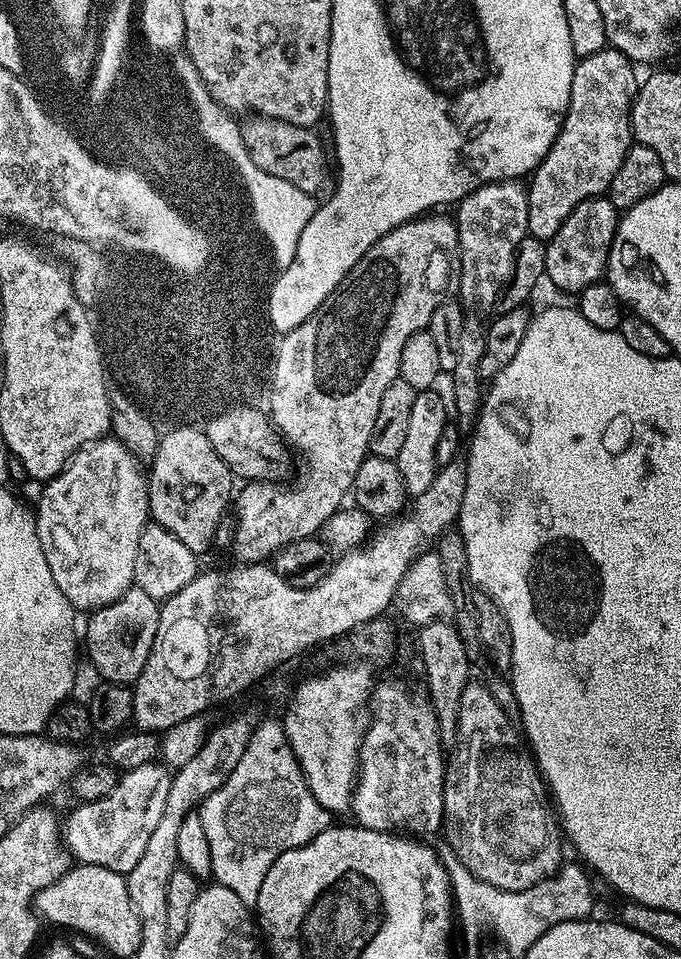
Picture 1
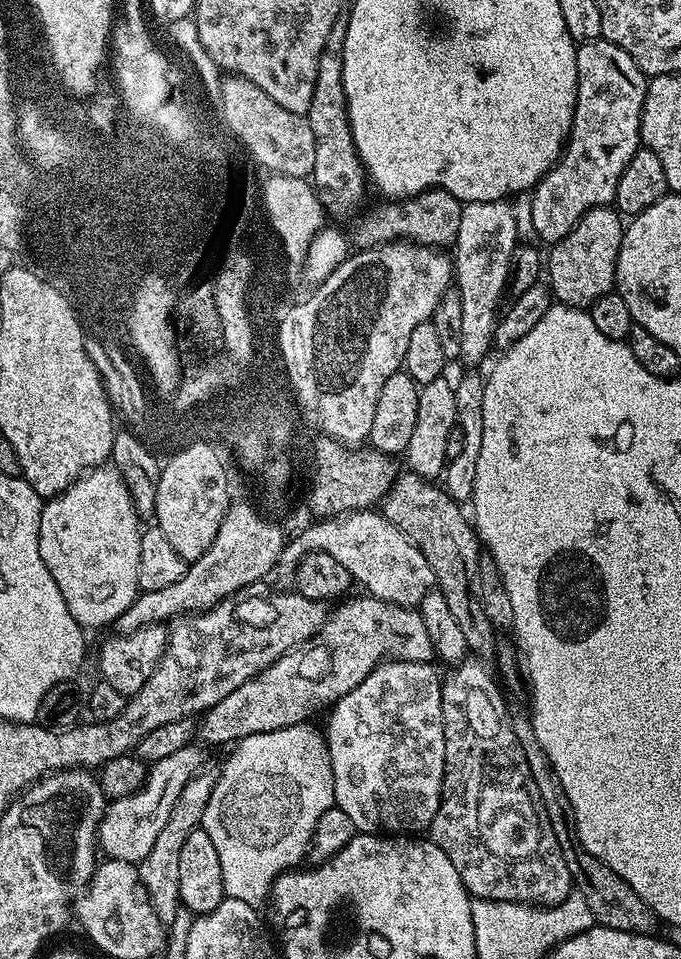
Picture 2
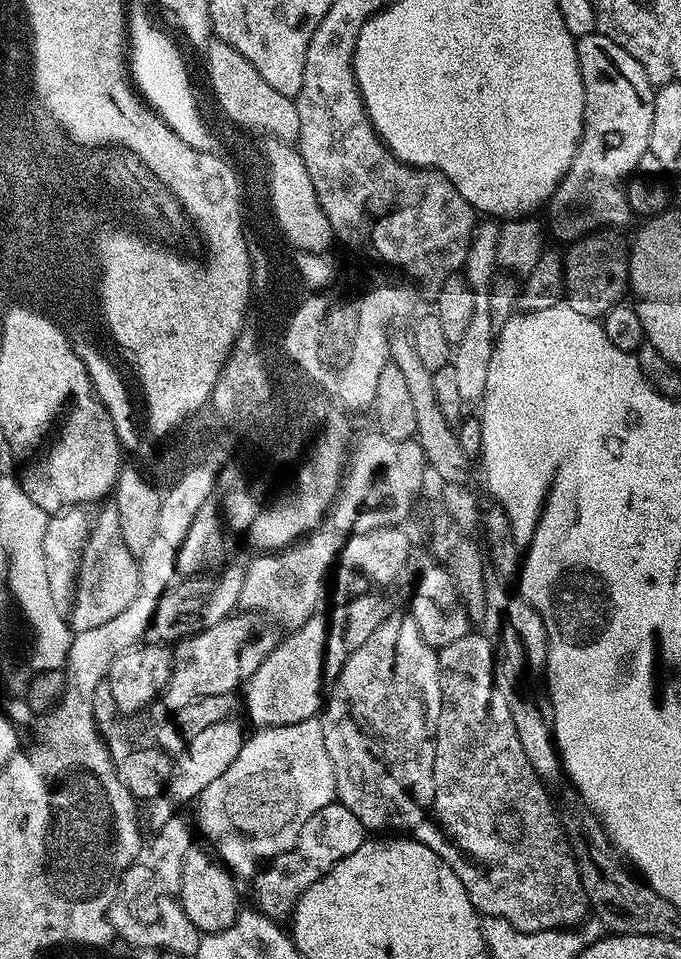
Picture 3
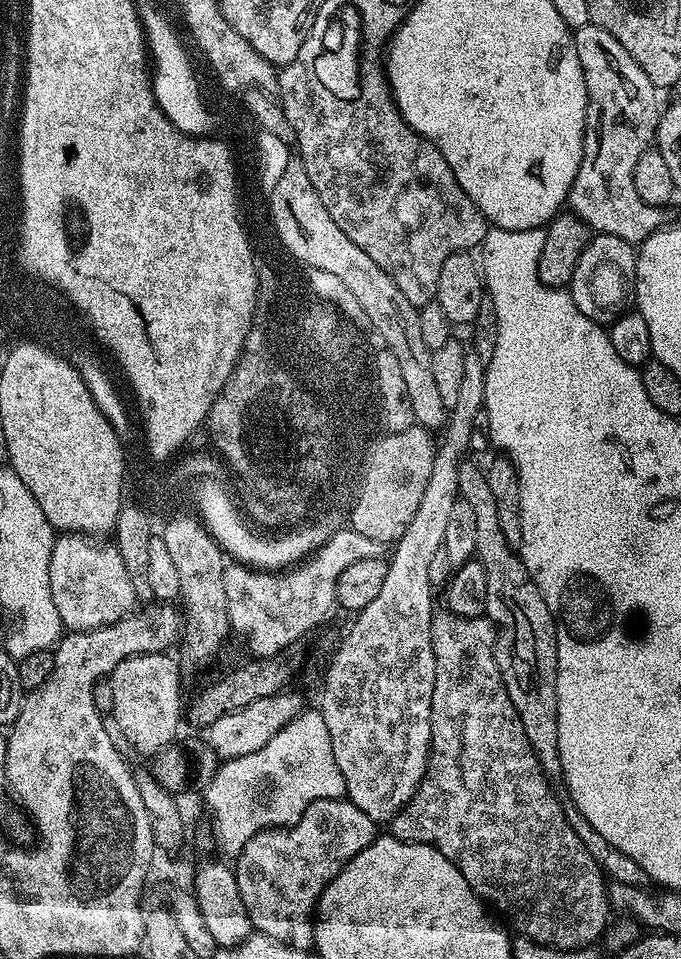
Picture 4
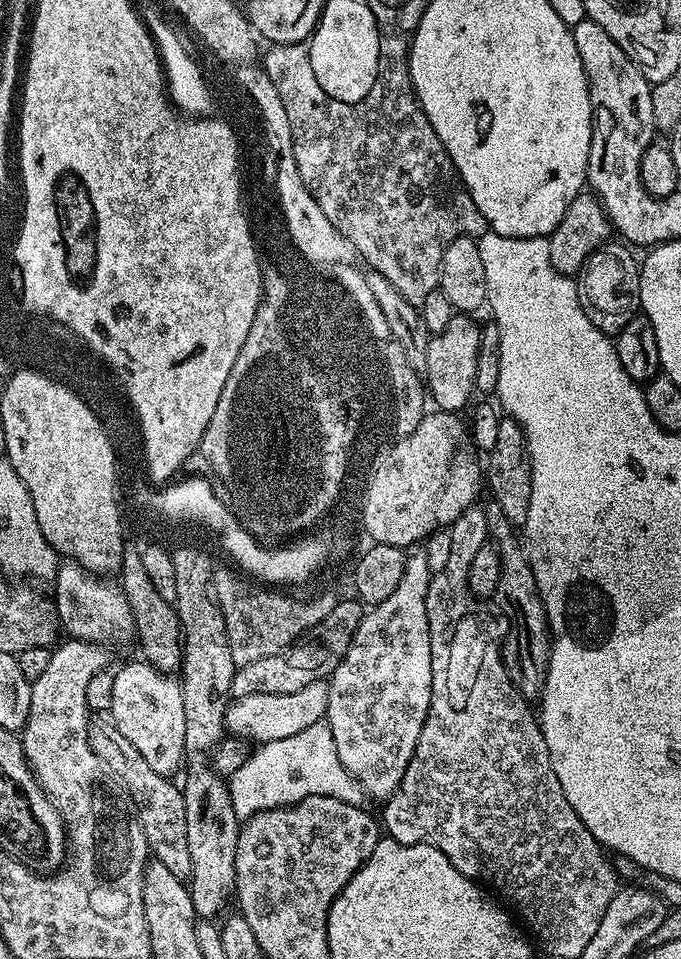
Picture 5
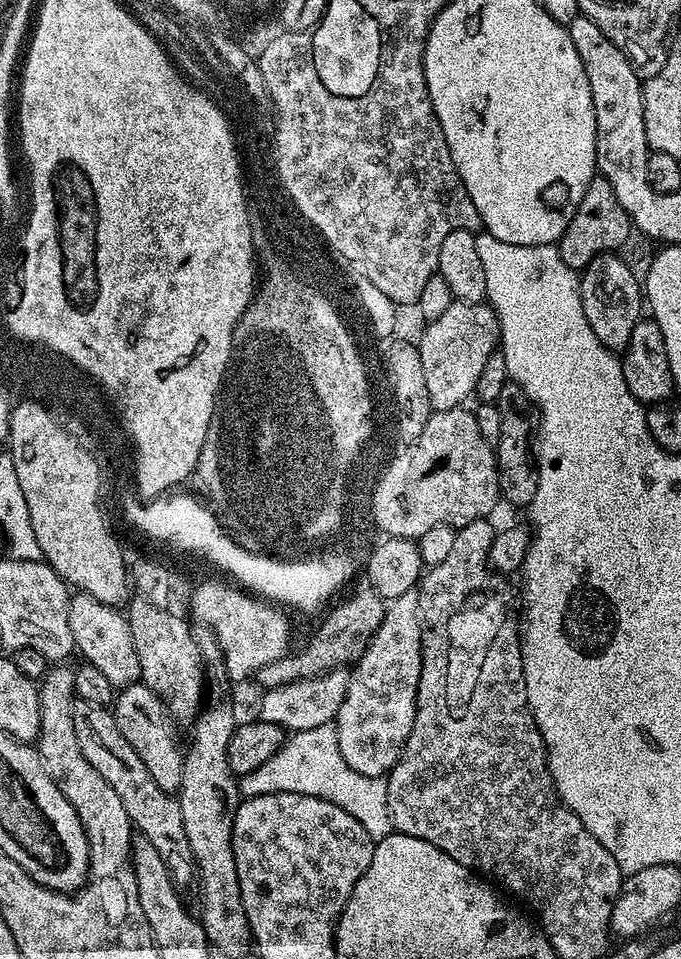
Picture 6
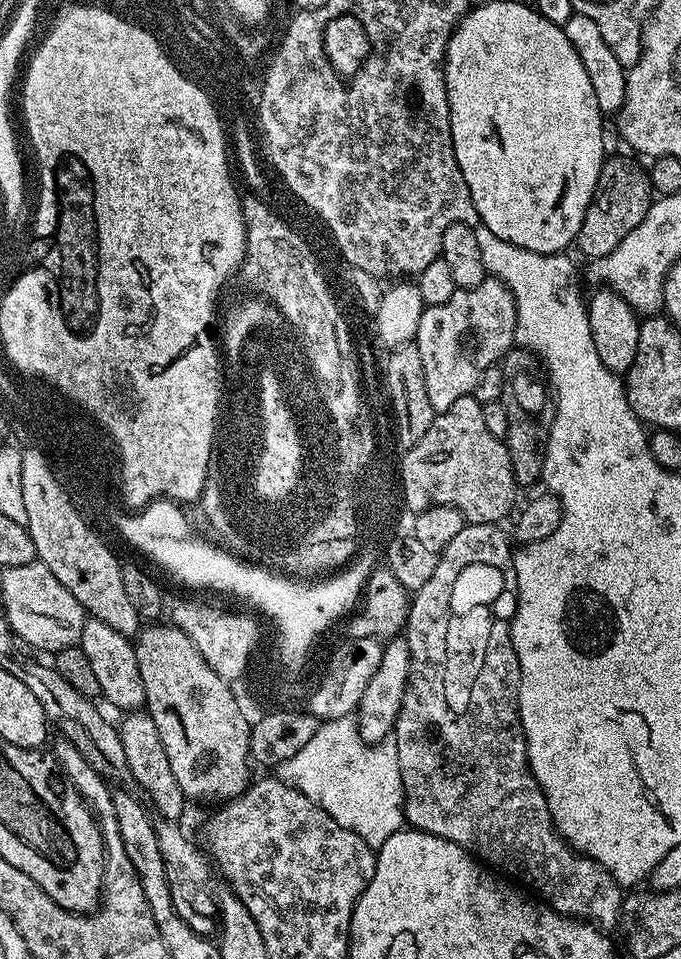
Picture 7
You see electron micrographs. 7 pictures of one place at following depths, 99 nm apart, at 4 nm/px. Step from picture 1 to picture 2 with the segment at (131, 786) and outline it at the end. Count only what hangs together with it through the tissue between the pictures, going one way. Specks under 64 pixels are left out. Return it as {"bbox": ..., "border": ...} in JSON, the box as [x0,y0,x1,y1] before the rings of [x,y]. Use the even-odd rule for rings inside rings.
{"bbox":[98,743,204,865],"border":[[[195,743],[187,744],[182,750],[177,750],[176,753],[154,762],[147,769],[144,784],[141,788],[132,794],[126,794],[122,798],[111,801],[105,807],[104,817],[100,819],[100,827],[98,829],[98,848],[107,859],[121,860],[122,862],[139,865],[140,860],[146,858],[146,854],[150,854],[150,850],[154,847],[154,841],[158,838],[162,826],[166,826],[166,818],[170,818],[170,810],[174,810],[174,802],[178,802],[178,794],[182,794],[182,789],[186,786],[189,778],[201,771],[203,764],[200,763],[203,762],[204,756],[196,747]]]}

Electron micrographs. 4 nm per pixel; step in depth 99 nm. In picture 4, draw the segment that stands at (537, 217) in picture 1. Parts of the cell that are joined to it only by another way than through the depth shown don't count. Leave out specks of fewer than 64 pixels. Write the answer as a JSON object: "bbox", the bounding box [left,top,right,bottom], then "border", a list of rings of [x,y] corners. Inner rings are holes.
{"bbox":[567,24,665,246],"border":[[[587,24],[575,29],[578,62],[582,62],[582,70],[586,78],[588,91],[588,111],[584,126],[584,153],[578,174],[574,178],[572,188],[568,191],[567,207],[579,216],[593,233],[622,238],[628,244],[639,246],[646,238],[650,238],[665,227],[665,209],[646,206],[642,198],[638,198],[638,190],[634,190],[634,166],[638,158],[656,139],[656,127],[660,124],[661,105],[656,105],[658,90],[646,78],[642,66],[622,50],[622,42],[614,38],[614,34],[606,34],[597,24]]]}

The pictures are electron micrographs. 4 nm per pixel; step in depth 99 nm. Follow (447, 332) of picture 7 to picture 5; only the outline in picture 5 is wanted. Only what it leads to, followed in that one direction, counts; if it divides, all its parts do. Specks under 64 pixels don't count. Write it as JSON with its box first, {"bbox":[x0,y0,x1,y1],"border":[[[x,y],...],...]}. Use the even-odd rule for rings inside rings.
{"bbox":[422,314,481,413],"border":[[[454,314],[448,325],[429,339],[432,341],[424,352],[422,376],[426,381],[426,392],[439,411],[459,413],[460,407],[474,395],[481,325],[472,320],[475,319],[471,315]]]}

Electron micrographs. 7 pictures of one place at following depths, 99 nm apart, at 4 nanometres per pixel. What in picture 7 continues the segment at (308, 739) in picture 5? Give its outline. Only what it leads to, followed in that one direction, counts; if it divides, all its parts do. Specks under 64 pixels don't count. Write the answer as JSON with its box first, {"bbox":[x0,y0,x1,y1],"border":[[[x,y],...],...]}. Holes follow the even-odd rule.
{"bbox":[278,716,405,850],"border":[[[352,716],[323,721],[302,750],[287,764],[279,765],[278,776],[306,794],[310,802],[322,806],[338,826],[358,834],[366,846],[379,850],[390,834],[405,827],[404,783],[395,739],[368,743],[372,745],[363,742],[368,743],[362,739],[361,729]]]}

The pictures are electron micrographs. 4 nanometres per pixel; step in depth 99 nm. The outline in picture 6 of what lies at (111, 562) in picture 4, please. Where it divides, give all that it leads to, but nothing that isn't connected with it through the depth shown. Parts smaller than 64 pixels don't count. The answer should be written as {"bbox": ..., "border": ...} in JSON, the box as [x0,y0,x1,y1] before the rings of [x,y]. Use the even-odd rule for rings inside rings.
{"bbox":[68,592,140,689],"border":[[[76,592],[68,601],[68,613],[75,651],[81,652],[83,659],[112,683],[113,689],[129,688],[140,680],[138,650],[134,650],[134,638],[130,638],[128,617],[119,607],[98,602],[98,598],[90,598],[85,592]]]}

